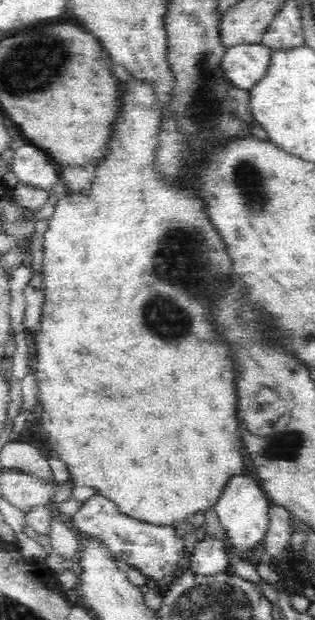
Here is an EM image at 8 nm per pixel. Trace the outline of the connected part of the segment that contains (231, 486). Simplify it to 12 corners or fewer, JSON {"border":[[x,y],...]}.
{"border":[[243,468],[216,502],[227,546],[256,546],[271,500]]}

